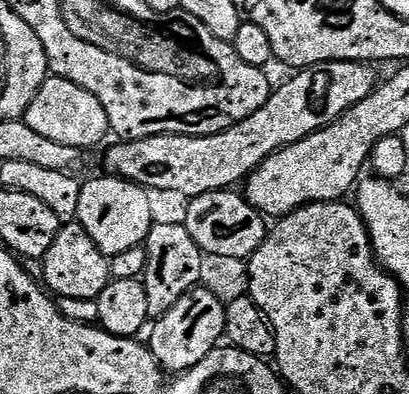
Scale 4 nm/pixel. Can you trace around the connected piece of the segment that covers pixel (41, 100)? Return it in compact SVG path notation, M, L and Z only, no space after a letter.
M48 78L42 83L42 89L31 101L24 119L36 134L44 134L44 138L52 142L83 150L96 147L110 132L108 114L104 114L104 106L100 106L98 99L88 94L88 90L57 78Z

